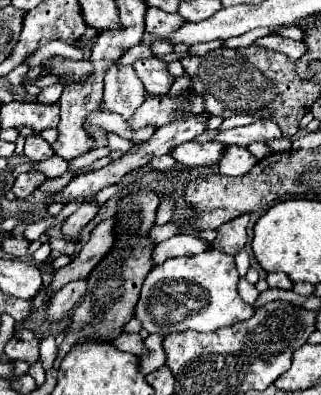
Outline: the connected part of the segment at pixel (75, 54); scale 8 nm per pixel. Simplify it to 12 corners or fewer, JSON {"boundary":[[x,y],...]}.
{"boundary":[[56,40],[28,56],[29,68],[51,56],[81,60],[83,52]]}

